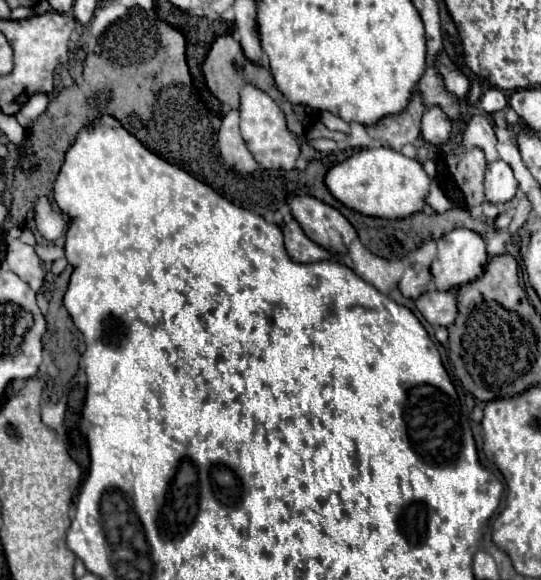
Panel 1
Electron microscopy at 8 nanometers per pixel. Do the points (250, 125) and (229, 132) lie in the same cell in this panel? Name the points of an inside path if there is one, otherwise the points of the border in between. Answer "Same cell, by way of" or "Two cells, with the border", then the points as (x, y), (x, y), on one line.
Two cells, with the border (239, 109), (239, 127), (242, 138), (246, 142), (250, 154), (259, 164), (259, 167)

